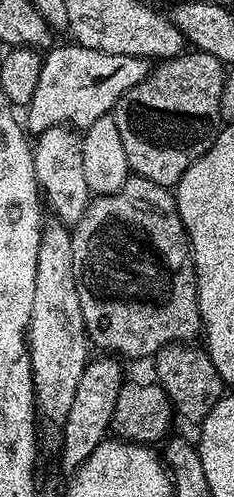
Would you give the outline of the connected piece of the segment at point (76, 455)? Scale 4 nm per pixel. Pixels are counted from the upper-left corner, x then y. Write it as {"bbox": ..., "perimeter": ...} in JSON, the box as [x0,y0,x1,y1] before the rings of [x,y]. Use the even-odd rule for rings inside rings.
{"bbox":[63,354,125,474],"perimeter":[[[107,354],[88,359],[85,370],[81,374],[81,382],[77,382],[77,394],[73,394],[73,406],[69,406],[69,414],[63,420],[63,468],[67,474],[74,473],[79,465],[97,450],[102,440],[108,439],[113,406],[117,406],[117,394],[125,383],[123,368],[118,359]]]}

